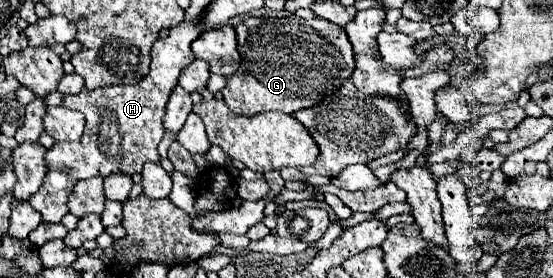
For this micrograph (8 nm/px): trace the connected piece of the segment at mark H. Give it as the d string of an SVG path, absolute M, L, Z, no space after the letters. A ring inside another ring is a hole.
M184 20L178 26L170 28L168 38L158 38L154 42L150 72L138 84L118 84L96 90L82 88L80 94L64 96L62 106L70 110L80 110L86 118L86 130L82 140L56 142L44 156L48 164L48 174L40 190L28 200L30 206L42 214L42 222L60 224L62 216L68 214L68 196L72 194L78 180L92 176L106 178L110 174L132 176L134 172L142 172L142 166L146 162L160 162L158 142L164 136L164 108L178 82L180 72L194 60L190 44L202 32L204 30L196 30Z

